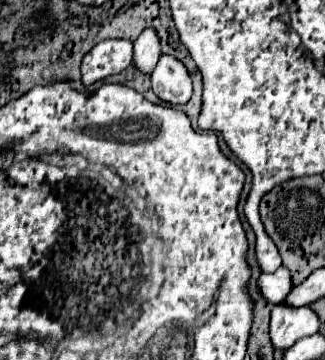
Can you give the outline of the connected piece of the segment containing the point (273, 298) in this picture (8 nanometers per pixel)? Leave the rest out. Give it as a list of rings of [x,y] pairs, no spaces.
[[[280,266],[272,274],[260,274],[258,278],[258,290],[266,298],[268,304],[280,304],[282,298],[292,290],[292,280],[290,280],[290,270]]]

